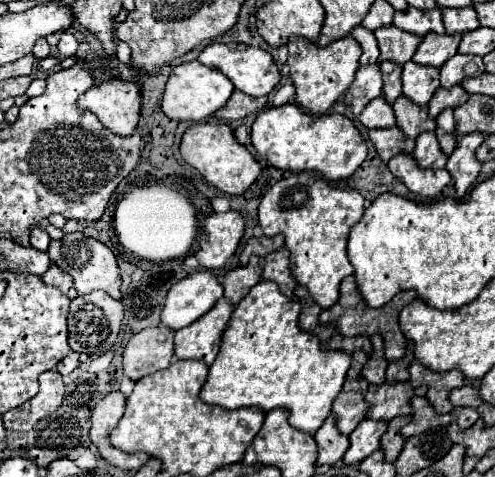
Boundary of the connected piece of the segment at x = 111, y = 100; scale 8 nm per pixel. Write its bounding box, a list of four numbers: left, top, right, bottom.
[77,79,141,137]

